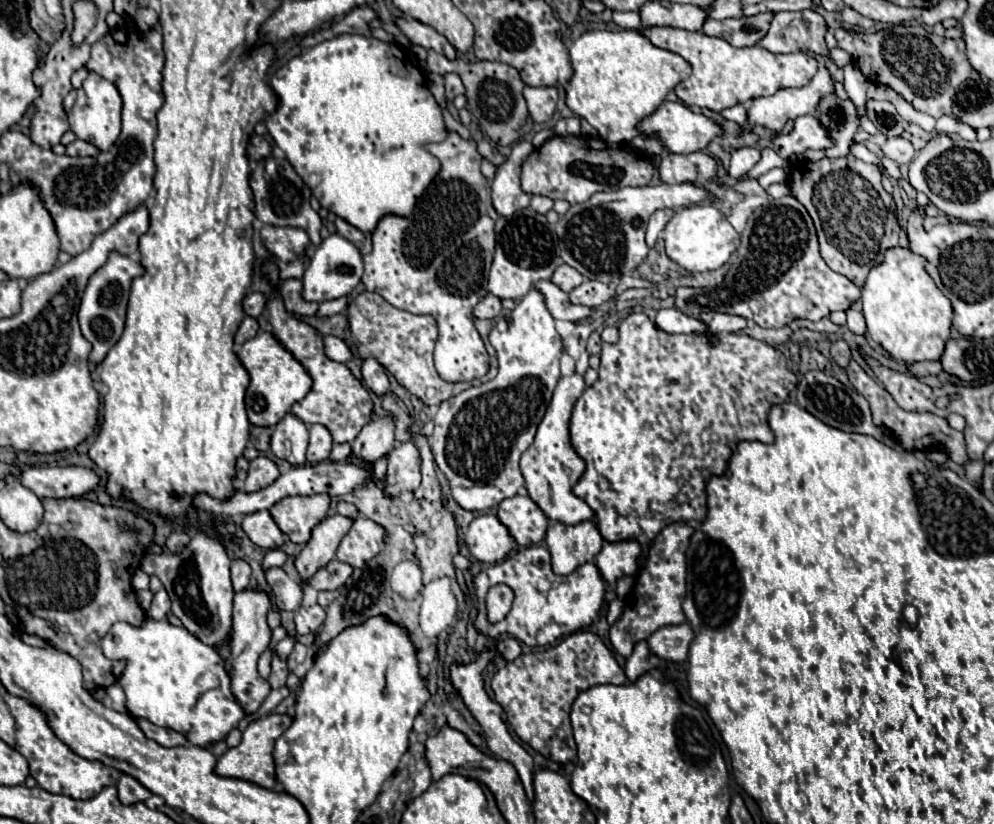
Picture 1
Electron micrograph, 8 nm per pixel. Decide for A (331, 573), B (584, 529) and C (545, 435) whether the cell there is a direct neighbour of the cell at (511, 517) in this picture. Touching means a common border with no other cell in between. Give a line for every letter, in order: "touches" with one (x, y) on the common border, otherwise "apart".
A: apart
B: touches (546, 531)
C: touches (539, 507)

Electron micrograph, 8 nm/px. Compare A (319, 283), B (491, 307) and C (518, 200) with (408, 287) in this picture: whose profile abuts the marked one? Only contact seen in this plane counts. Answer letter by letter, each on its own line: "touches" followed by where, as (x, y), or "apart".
A: touches (362, 268)
B: touches (475, 305)
C: touches (491, 200)

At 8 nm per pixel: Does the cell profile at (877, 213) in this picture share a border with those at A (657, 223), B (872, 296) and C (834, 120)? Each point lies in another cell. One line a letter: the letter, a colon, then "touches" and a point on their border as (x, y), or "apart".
A: apart
B: touches (878, 263)
C: touches (832, 158)

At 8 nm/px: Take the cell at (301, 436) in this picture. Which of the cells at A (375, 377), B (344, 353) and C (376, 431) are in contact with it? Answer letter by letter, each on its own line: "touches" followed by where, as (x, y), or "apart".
A: apart
B: apart
C: apart

